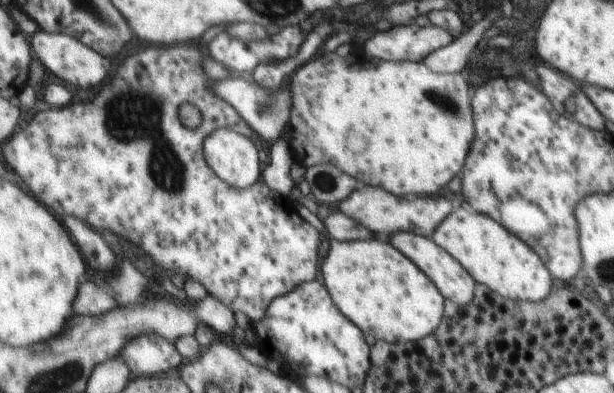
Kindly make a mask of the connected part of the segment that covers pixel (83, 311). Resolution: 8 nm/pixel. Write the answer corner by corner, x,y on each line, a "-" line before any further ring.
84,281
78,287
72,309
76,315
99,316
118,307
113,294
108,287
100,287
92,281

